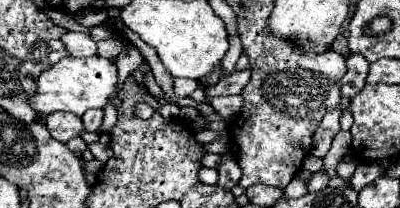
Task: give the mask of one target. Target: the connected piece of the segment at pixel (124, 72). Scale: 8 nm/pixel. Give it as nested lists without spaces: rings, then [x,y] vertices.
[[[127,46],[127,48],[117,56],[117,60],[115,60],[115,64],[117,64],[117,68],[119,68],[119,84],[117,84],[117,92],[121,90],[123,82],[125,82],[127,76],[131,74],[131,70],[139,68],[141,62],[143,62],[143,56],[141,56],[141,52],[139,52],[137,48],[133,48],[133,46]]]

